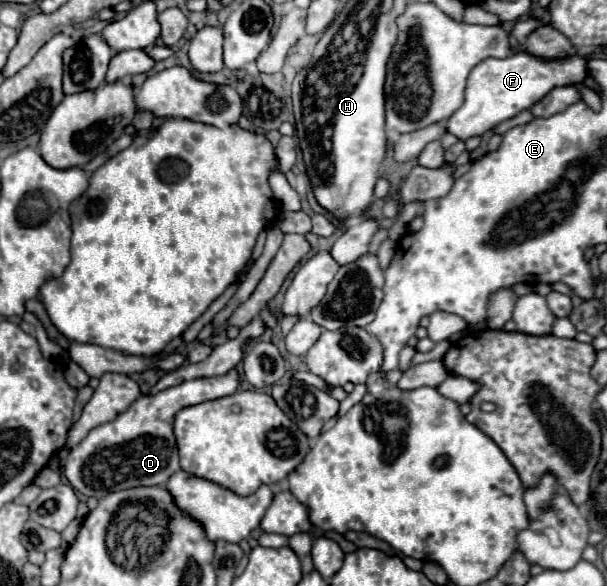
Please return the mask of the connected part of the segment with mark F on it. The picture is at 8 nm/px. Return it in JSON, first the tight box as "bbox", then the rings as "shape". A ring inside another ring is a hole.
{"bbox":[445,52,587,140],"shape":[[[527,52],[511,54],[505,60],[487,58],[479,62],[471,76],[467,78],[465,102],[463,106],[445,122],[447,132],[457,136],[459,140],[467,140],[471,136],[481,136],[487,130],[493,130],[499,122],[517,116],[521,110],[531,108],[539,102],[547,92],[565,84],[581,84],[587,76],[587,60],[583,56],[573,56],[565,60],[541,60],[529,56]]]}

